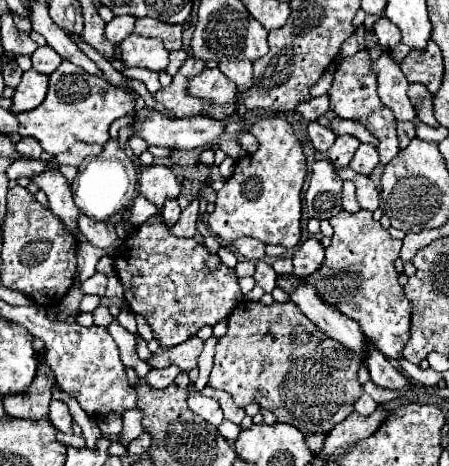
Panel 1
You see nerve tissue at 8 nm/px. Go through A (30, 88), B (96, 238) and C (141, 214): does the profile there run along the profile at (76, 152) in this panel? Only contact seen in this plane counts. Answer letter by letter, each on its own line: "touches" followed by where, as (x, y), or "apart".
A: apart
B: apart
C: apart

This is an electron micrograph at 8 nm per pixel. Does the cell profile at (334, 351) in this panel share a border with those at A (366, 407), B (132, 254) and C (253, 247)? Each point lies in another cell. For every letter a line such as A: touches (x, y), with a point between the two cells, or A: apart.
A: touches (356, 401)
B: touches (234, 308)
C: apart

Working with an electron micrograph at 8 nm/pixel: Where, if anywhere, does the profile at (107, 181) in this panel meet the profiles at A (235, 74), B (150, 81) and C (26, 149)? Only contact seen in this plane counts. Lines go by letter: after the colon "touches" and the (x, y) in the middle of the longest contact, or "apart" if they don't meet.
A: apart
B: apart
C: apart

